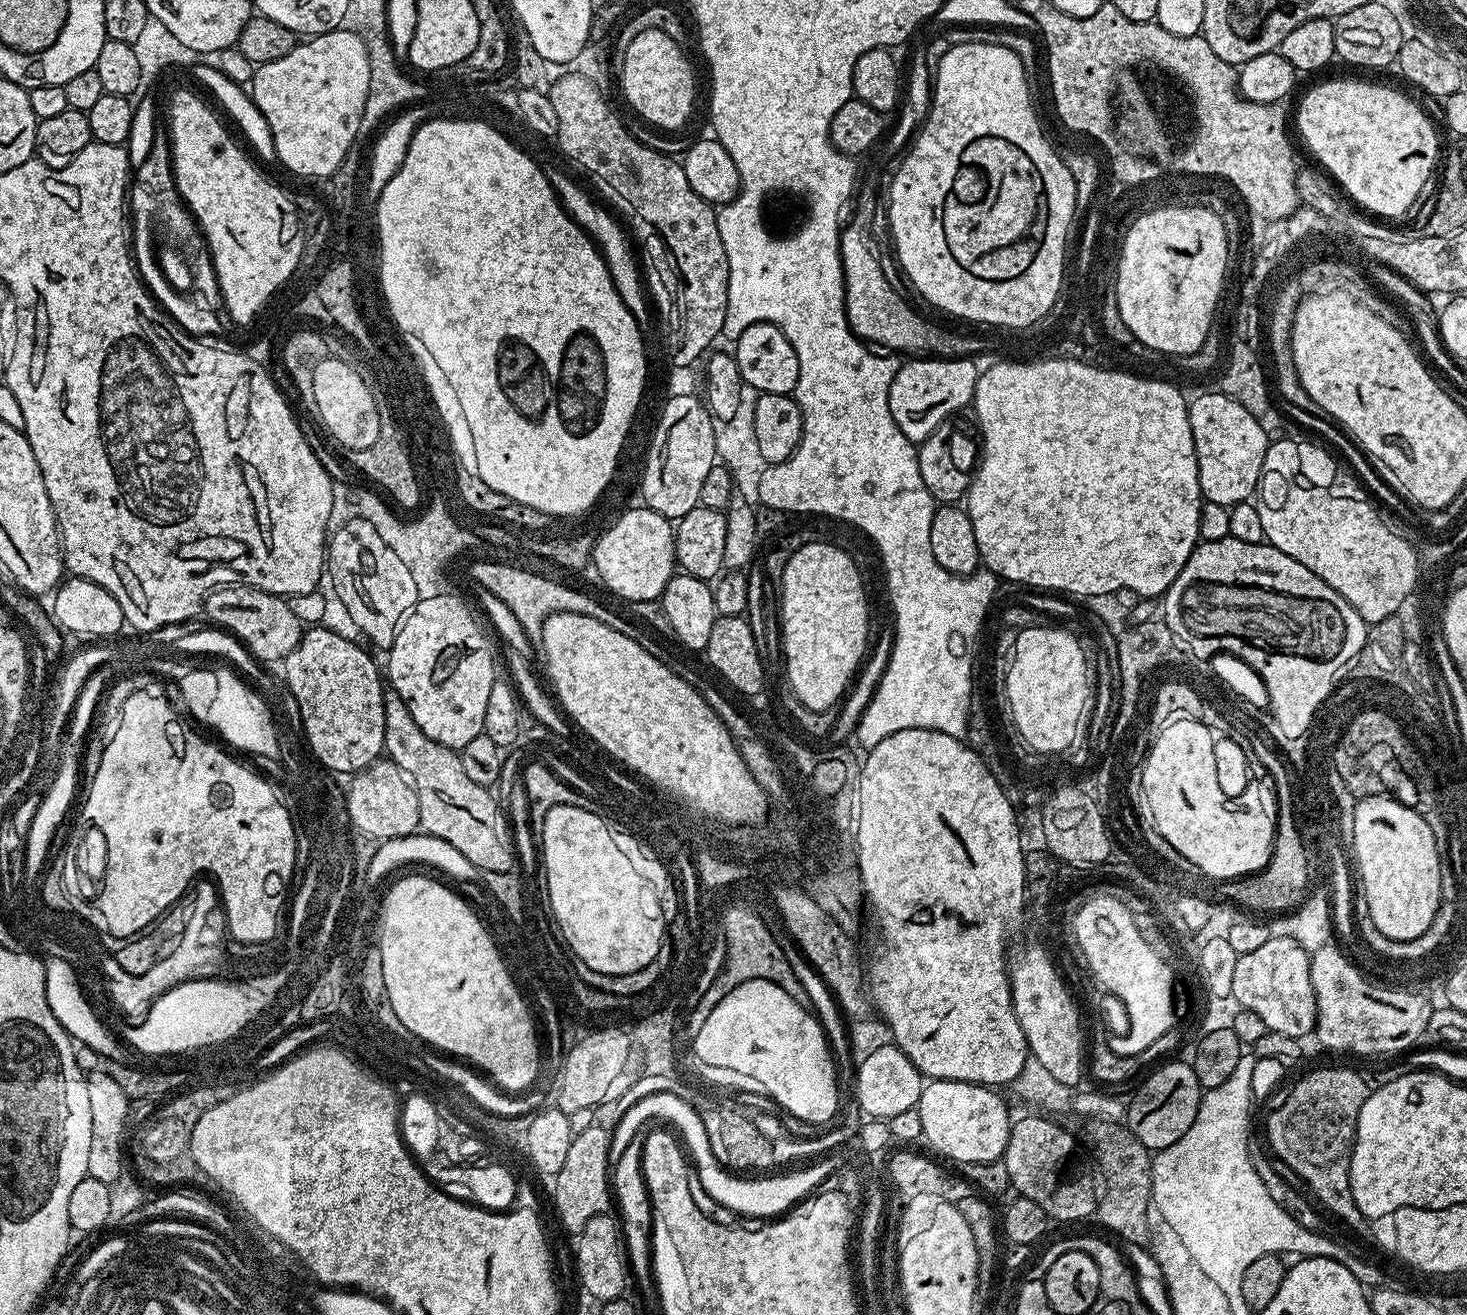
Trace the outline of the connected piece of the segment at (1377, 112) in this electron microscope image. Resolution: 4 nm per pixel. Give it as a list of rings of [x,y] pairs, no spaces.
[[[1328,80],[1317,88],[1312,88],[1300,100],[1300,113],[1294,116],[1294,124],[1300,127],[1300,136],[1308,143],[1308,148],[1324,163],[1324,168],[1361,204],[1380,216],[1400,216],[1420,196],[1420,191],[1428,184],[1432,171],[1436,168],[1436,132],[1428,121],[1428,116],[1408,96],[1387,88],[1384,84],[1367,84],[1364,80]]]

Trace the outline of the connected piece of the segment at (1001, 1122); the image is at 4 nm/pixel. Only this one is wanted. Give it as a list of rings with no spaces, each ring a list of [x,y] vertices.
[[[928,1080],[920,1095],[920,1117],[922,1118],[923,1139],[936,1152],[945,1156],[943,1159],[957,1160],[960,1166],[982,1162],[983,1164],[995,1164],[1001,1159],[1008,1145],[1013,1117],[1008,1117],[1008,1108],[1004,1100],[999,1096],[999,1091],[983,1084],[967,1084],[961,1080]]]

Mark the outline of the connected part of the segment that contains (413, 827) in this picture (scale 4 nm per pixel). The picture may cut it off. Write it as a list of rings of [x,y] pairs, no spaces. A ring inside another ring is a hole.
[[[381,758],[371,764],[364,771],[357,772],[351,777],[352,785],[346,788],[348,818],[351,827],[361,832],[364,836],[373,836],[373,841],[383,842],[411,836],[420,828],[420,811],[418,810],[418,794],[416,785],[412,783],[411,776],[396,763],[395,760]]]

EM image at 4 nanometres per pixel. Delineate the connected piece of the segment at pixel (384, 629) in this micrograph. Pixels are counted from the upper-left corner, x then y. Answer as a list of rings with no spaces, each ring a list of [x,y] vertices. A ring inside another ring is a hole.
[[[354,519],[346,522],[341,529],[333,531],[326,544],[326,569],[333,575],[334,587],[338,598],[350,610],[358,630],[369,645],[377,644],[381,650],[391,648],[396,631],[404,622],[404,617],[416,607],[418,587],[414,576],[406,568],[405,563],[394,554],[394,550],[382,542],[380,535],[374,530],[370,521]]]

